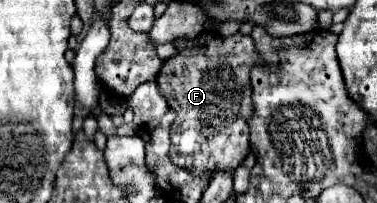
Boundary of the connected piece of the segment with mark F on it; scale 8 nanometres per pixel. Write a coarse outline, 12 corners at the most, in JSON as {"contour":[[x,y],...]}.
{"contour":[[202,32],[156,78],[194,174],[250,152],[254,40]]}

